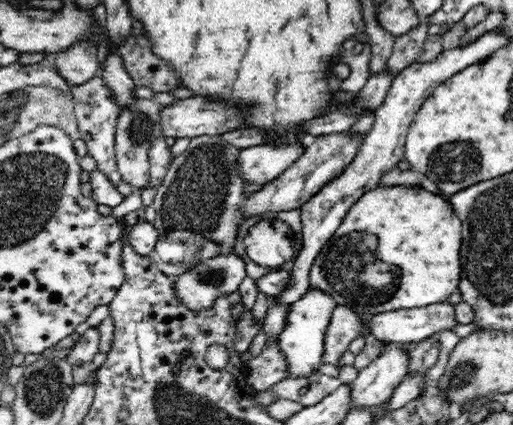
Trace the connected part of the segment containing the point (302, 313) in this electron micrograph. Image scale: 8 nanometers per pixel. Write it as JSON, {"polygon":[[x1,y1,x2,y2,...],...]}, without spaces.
{"polygon":[[310,286,311,290,303,295,297,302,291,303,283,330,279,333,278,343,286,360,286,378,299,378,299,376,311,376,317,374,323,366,323,338,331,320,331,314,335,310,335,300,327,292,320,292,319,288]]}

